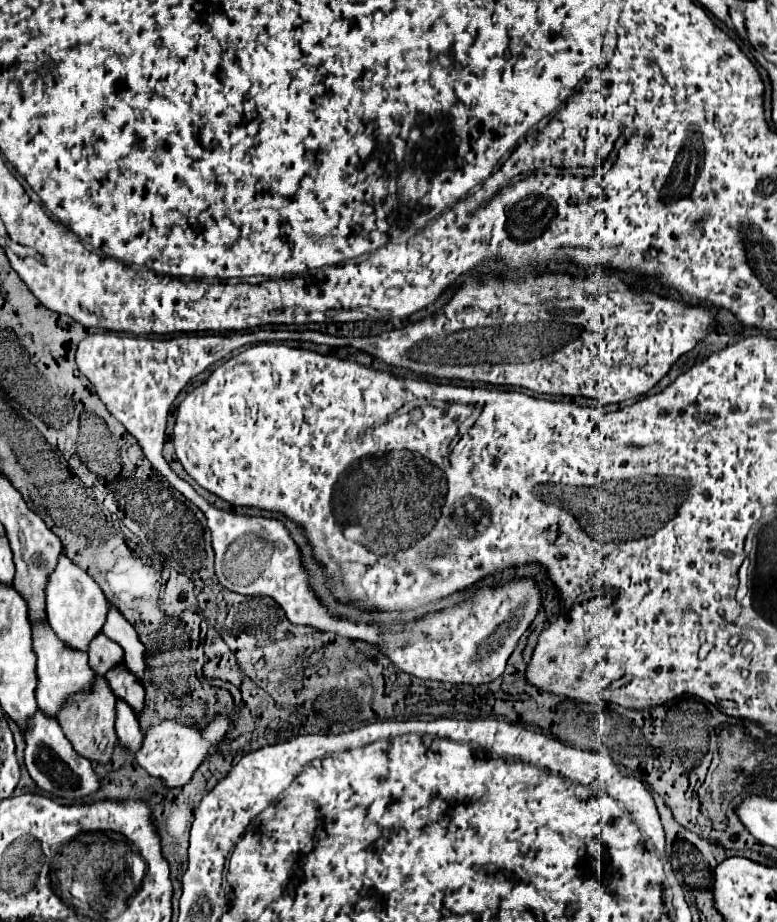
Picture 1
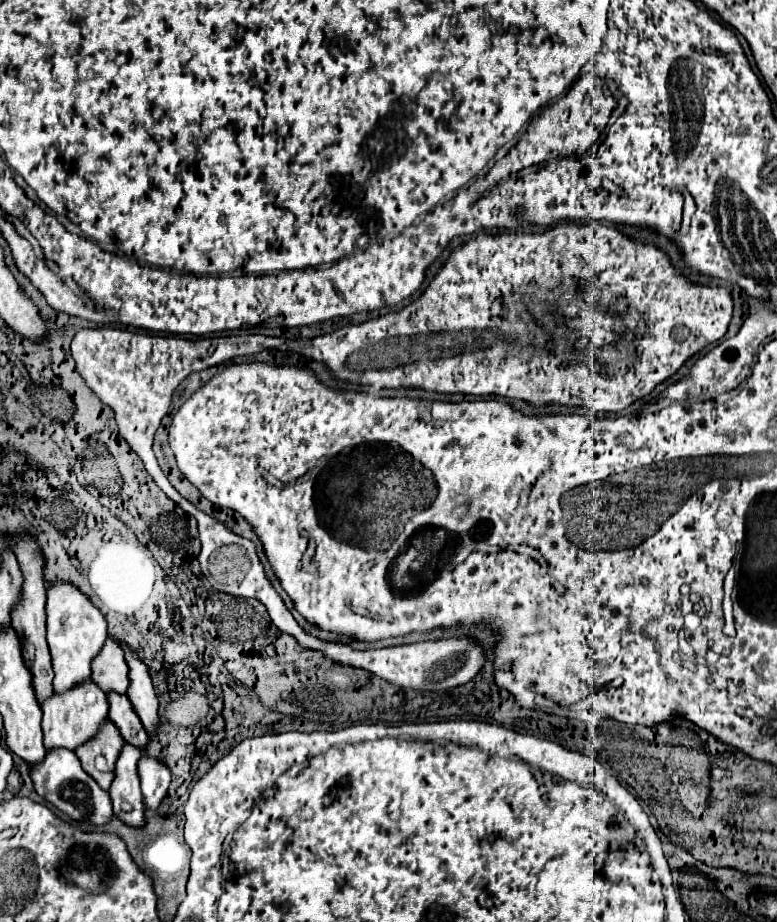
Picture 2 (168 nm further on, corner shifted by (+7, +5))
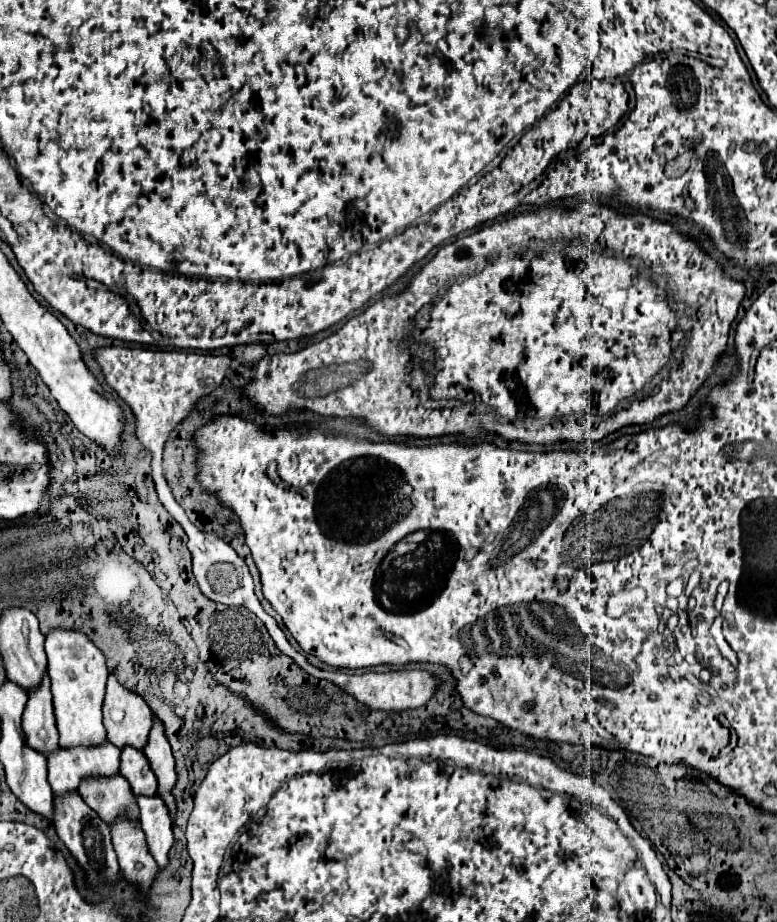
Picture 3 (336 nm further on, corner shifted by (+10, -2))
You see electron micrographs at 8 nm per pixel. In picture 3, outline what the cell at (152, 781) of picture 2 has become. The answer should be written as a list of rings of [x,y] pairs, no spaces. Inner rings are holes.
[[[158,793],[152,797],[138,795],[136,801],[140,807],[140,821],[142,821],[142,829],[148,837],[150,853],[152,853],[152,857],[156,857],[156,863],[160,867],[164,867],[168,863],[168,851],[174,843],[172,819],[168,815],[168,807]]]

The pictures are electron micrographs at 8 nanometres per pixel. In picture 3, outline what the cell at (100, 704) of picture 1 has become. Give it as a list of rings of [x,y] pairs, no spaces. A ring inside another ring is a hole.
[[[120,771],[110,777],[84,777],[78,791],[106,823],[110,823],[116,813],[132,813],[132,817],[140,815],[136,809],[136,797]]]

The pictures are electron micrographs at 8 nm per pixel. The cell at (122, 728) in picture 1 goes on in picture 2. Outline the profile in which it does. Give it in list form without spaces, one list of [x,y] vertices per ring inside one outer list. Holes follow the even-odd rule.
[[[125,744],[115,766],[115,780],[109,790],[113,814],[131,828],[143,828],[147,824],[145,804],[143,804],[143,794],[139,788],[139,774],[137,774],[137,762],[141,756],[143,752],[139,748]]]

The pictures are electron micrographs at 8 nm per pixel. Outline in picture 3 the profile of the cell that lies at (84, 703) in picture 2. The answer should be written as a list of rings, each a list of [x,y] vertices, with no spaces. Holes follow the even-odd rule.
[[[110,741],[102,745],[58,747],[48,753],[48,783],[54,793],[78,789],[80,779],[88,775],[110,775],[120,765],[120,749]]]

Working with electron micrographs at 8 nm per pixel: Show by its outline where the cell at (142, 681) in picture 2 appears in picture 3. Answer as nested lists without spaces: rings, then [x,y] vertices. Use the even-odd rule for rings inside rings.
[[[152,717],[152,729],[148,733],[148,743],[144,745],[144,755],[150,761],[150,767],[158,779],[158,793],[168,801],[170,815],[174,817],[176,813],[176,803],[174,797],[170,795],[170,789],[176,781],[176,771],[174,771],[174,757],[170,751],[170,743],[164,735],[164,723],[158,717]]]

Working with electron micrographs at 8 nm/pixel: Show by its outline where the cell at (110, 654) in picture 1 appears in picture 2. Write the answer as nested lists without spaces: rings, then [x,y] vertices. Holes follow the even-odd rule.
[[[111,638],[105,642],[101,654],[93,660],[93,682],[105,692],[127,694],[129,686],[129,666],[125,654],[117,642]]]

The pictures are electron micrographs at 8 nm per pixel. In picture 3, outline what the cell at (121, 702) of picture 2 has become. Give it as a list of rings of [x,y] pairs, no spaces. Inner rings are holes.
[[[126,745],[122,749],[120,771],[124,773],[124,777],[132,785],[134,795],[138,795],[138,793],[152,795],[152,793],[156,793],[156,789],[158,789],[156,775],[152,773],[150,763],[148,763],[148,759],[144,757],[144,753],[140,749],[132,749],[130,745]]]

